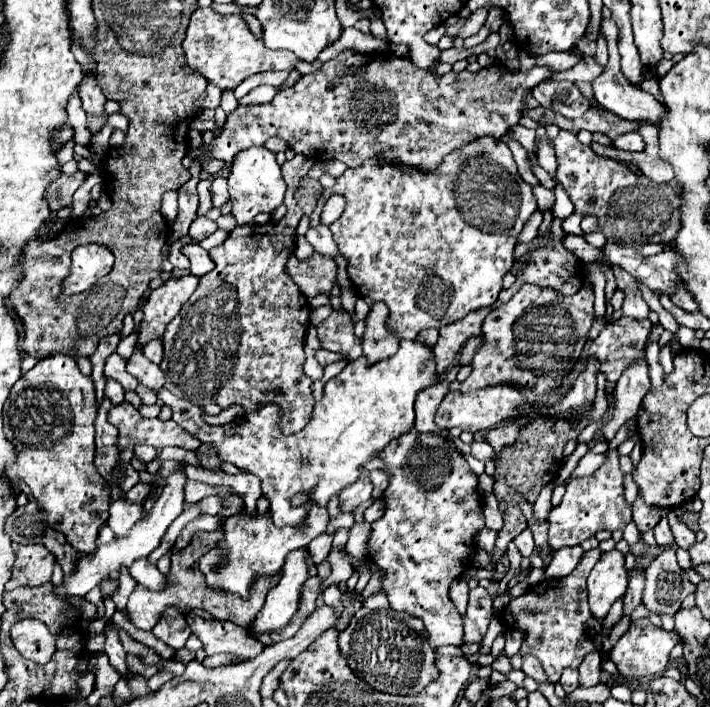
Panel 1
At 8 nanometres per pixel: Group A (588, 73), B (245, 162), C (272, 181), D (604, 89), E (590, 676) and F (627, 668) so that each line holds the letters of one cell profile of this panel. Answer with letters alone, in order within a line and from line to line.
A
B C
D
E
F

